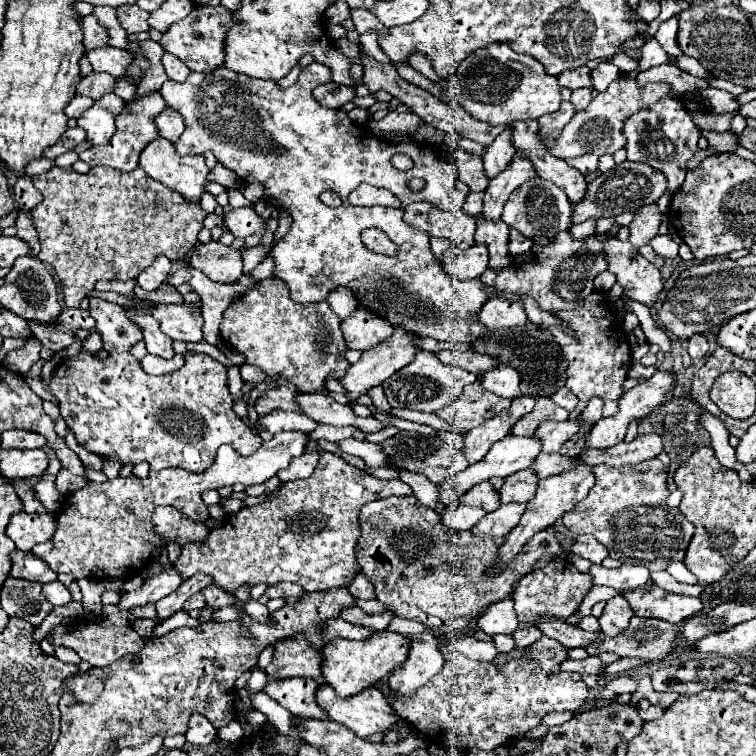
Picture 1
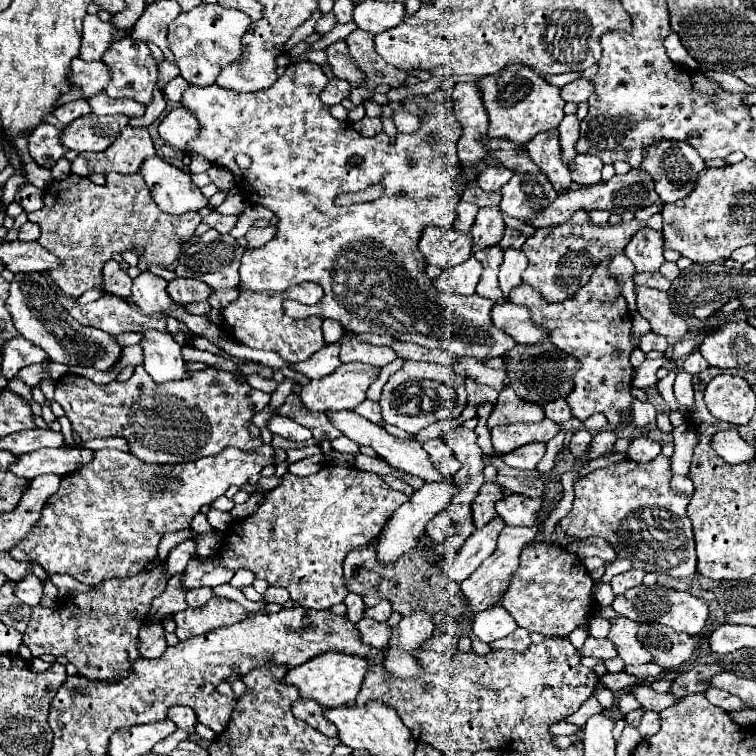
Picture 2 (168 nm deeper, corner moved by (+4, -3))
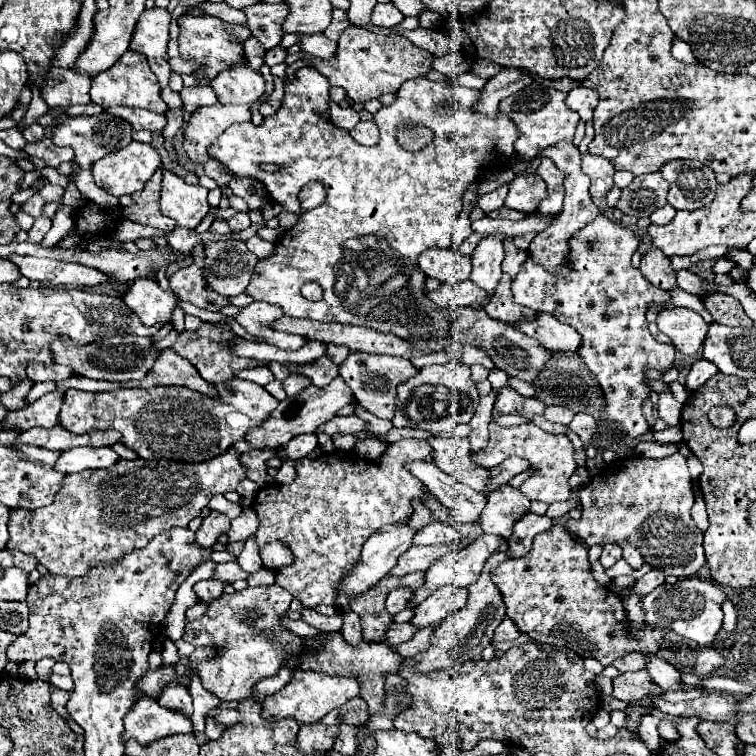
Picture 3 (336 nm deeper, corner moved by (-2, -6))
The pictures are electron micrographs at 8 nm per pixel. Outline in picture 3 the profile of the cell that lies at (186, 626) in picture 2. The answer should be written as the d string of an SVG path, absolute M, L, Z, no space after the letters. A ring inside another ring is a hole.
M246 587L244 591L236 591L232 595L222 595L208 605L206 615L190 621L186 625L184 641L192 645L216 645L220 649L220 657L210 663L200 663L198 673L204 689L218 695L222 701L244 701L250 695L250 687L258 683L258 679L266 679L276 675L282 667L282 655L290 651L298 651L302 647L300 637L290 637L290 631L280 627L280 617L288 611L292 595L278 587ZM256 631L264 631L266 637L258 637Z

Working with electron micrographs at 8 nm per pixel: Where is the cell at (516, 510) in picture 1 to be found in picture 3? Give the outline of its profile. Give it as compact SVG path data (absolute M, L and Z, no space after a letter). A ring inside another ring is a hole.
M482 535L462 551L446 553L426 571L426 583L422 589L414 593L410 601L410 609L414 609L420 601L430 597L442 585L456 585L456 587L472 585L480 577L486 559L492 553L496 553L500 545L502 545L502 537Z

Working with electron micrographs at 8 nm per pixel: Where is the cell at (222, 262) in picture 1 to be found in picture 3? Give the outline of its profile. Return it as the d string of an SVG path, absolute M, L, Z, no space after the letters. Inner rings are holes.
M212 241L204 245L204 279L224 297L240 295L250 283L256 261L244 241Z

